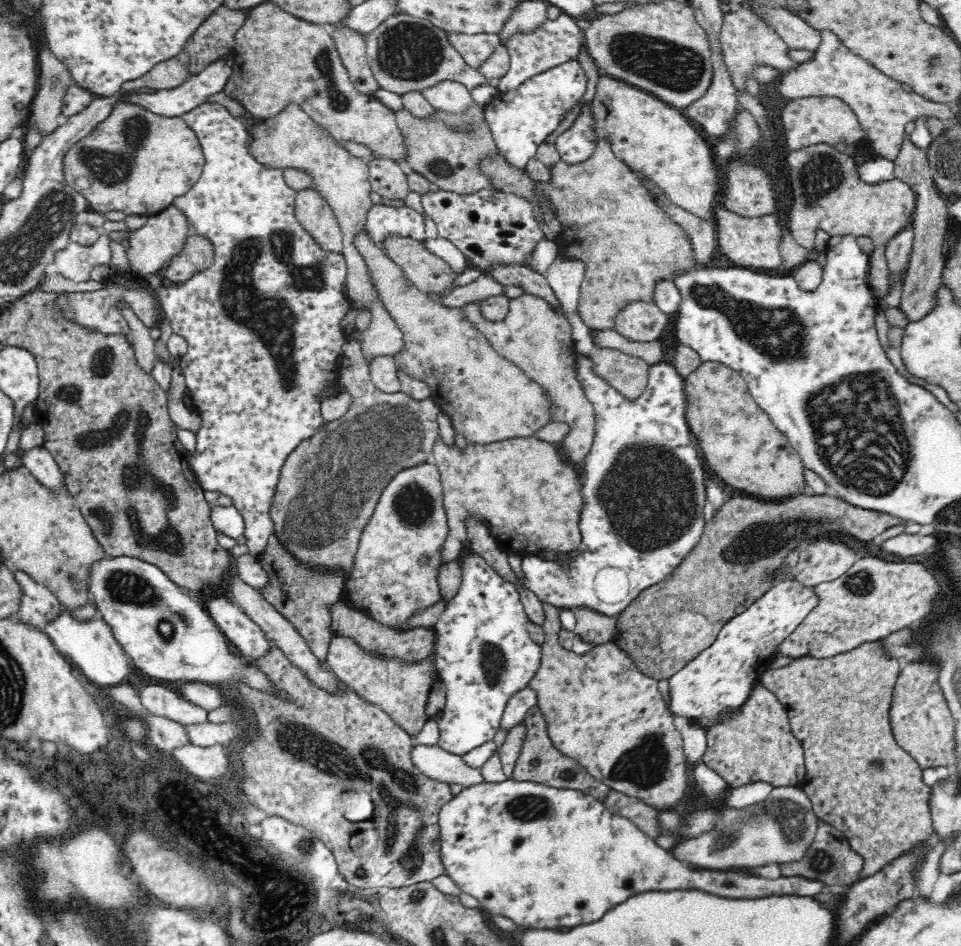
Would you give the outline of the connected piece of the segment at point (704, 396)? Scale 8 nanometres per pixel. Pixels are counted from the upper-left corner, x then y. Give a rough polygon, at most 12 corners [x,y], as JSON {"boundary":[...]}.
{"boundary":[[703,362],[683,388],[710,470],[762,500],[802,462],[744,377]]}

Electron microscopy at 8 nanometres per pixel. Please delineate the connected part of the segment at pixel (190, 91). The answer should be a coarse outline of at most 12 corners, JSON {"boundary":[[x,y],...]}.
{"boundary":[[232,57],[210,64],[181,86],[128,96],[147,109],[180,117],[222,92]]}

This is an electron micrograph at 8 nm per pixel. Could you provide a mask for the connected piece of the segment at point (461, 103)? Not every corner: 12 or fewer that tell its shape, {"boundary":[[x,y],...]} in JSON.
{"boundary":[[443,80],[422,91],[434,109],[463,111],[470,90]]}

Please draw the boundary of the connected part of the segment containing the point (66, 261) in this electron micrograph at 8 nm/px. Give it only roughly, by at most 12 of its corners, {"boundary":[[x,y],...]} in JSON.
{"boundary":[[102,233],[92,246],[69,242],[56,254],[70,282],[92,282],[92,270],[109,264],[112,241]]}

